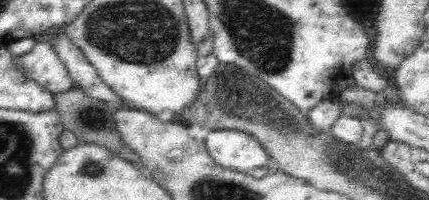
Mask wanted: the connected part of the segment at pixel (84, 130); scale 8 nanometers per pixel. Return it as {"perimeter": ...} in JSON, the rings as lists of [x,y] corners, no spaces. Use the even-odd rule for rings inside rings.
{"perimeter":[[[73,88],[63,93],[55,93],[55,109],[59,111],[62,117],[62,125],[65,131],[73,132],[80,140],[80,143],[92,143],[107,148],[115,156],[121,157],[123,160],[138,165],[144,170],[143,159],[141,155],[135,153],[121,137],[121,133],[117,131],[115,119],[113,119],[114,109],[102,100],[91,98],[85,91],[79,88]]]}

